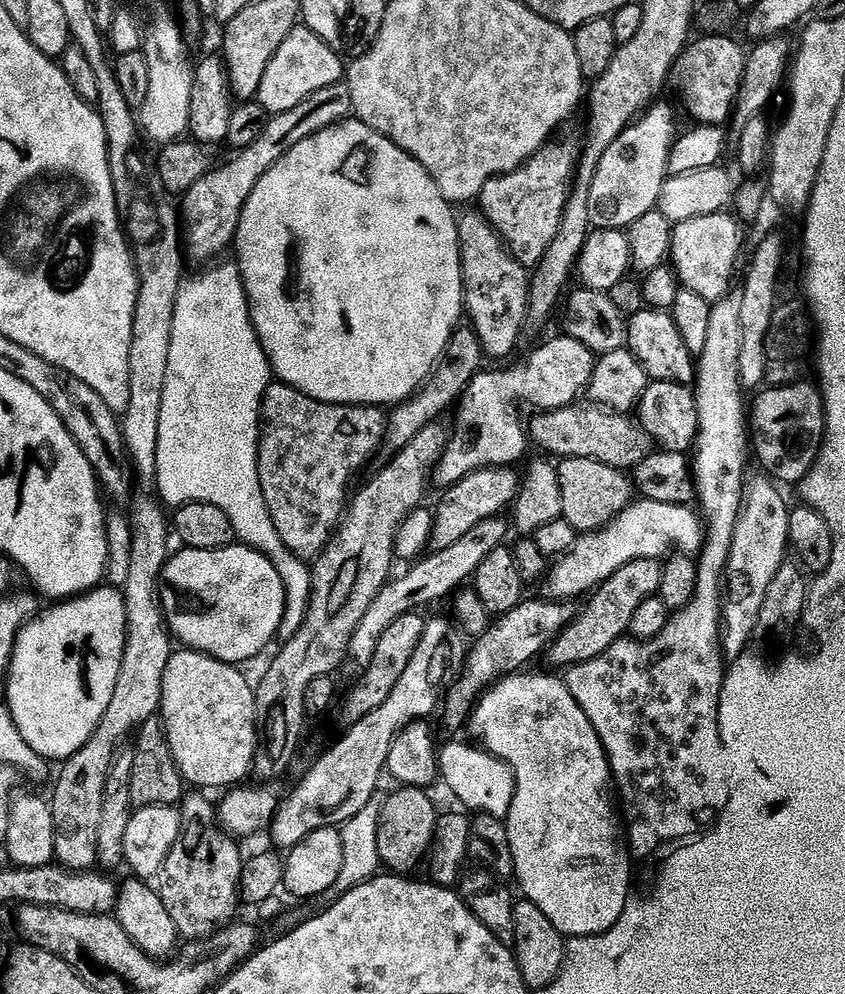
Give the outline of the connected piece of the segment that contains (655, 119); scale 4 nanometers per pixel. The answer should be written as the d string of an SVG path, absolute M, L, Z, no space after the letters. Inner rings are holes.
M658 104L649 107L642 119L633 123L620 136L619 147L628 148L632 144L632 153L616 160L617 166L624 169L616 168L612 172L611 151L603 152L597 160L596 171L591 173L588 184L588 205L593 229L631 229L632 224L642 218L642 214L653 211L659 205L664 183L670 176L668 159L678 139L678 131L675 114L666 105Z

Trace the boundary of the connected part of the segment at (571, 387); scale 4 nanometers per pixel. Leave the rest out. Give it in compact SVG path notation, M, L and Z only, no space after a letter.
M563 334L545 342L528 360L524 368L524 377L510 384L511 391L521 396L528 404L541 408L541 413L557 412L559 408L571 408L581 395L587 393L592 375L596 370L598 360L580 341L571 335Z

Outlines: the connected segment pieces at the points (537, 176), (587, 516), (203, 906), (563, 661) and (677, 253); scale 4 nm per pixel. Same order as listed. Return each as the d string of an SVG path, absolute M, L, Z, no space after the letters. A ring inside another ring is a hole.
M568 144L562 145L561 148L552 147L548 146L537 152L523 168L518 168L515 172L507 172L504 176L498 176L495 180L486 182L486 186L478 197L479 207L483 209L486 219L504 240L508 251L527 266L539 264L546 250L554 242L562 226L568 200L574 193L572 179L576 176L576 168L578 172L578 152L575 152Z
M564 458L558 464L562 506L564 507L563 519L568 520L570 526L577 533L587 534L599 531L611 521L606 510L614 508L620 513L628 508L634 500L634 484L628 480L623 471L614 466L606 466L602 462L594 462L590 458Z
M203 791L193 793L193 796L185 795L182 801L182 812L188 819L183 821L183 835L164 863L162 895L178 926L184 924L184 916L200 915L204 916L205 933L212 934L235 917L232 915L236 912L236 896L238 900L245 861L240 860L240 848L236 845L239 843L218 823L217 805L211 804Z
M659 559L631 560L629 564L623 564L608 581L600 585L591 597L592 605L585 612L583 609L573 623L552 641L546 652L549 662L556 668L567 670L610 650L615 640L621 639L631 629L632 619L640 609L640 603L659 589L661 567Z
M727 211L706 214L698 218L681 220L672 230L672 251L670 267L676 273L677 280L685 289L701 295L709 302L715 302L729 295L732 275L736 272L736 258L740 254L740 225L741 221L735 215L728 216Z

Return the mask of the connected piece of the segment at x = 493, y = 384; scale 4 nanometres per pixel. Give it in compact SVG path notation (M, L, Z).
M486 372L483 373L484 380L483 376L477 379L458 401L460 435L457 438L455 435L454 441L449 443L434 471L435 479L437 476L444 486L455 486L481 470L516 466L528 452L530 436L529 433L528 436L524 433L519 418L512 413L512 404L508 401L509 393L506 391L506 384L503 384L503 374Z

